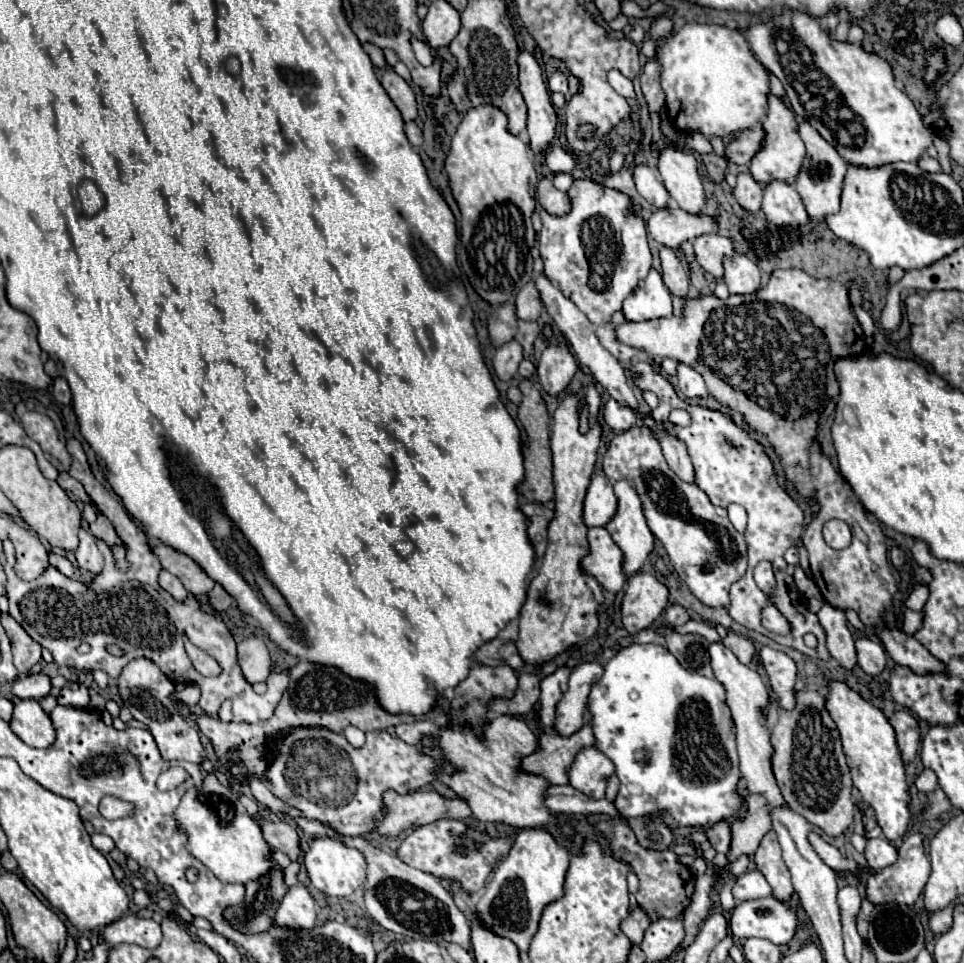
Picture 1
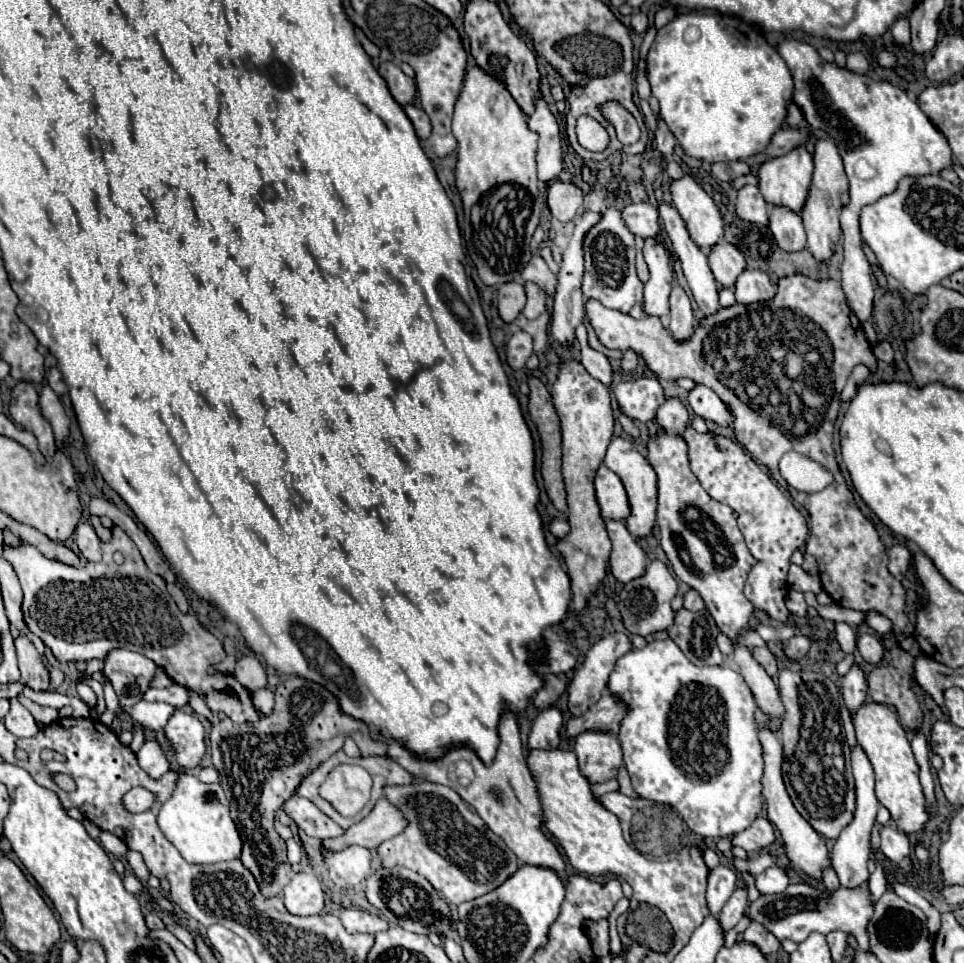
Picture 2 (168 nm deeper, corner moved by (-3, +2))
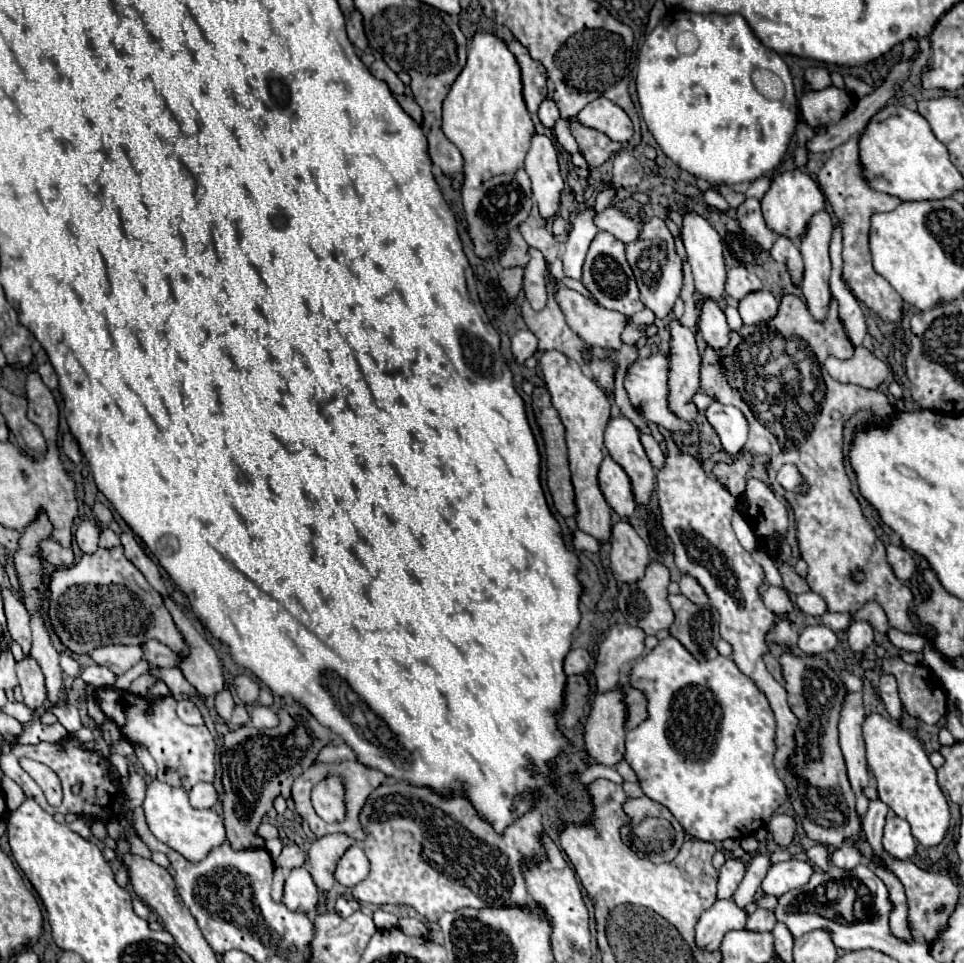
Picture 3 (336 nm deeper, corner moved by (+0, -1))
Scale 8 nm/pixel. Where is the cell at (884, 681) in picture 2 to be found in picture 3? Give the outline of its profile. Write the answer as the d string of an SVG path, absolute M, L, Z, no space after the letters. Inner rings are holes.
M888 657L882 661L882 675L896 677L900 701L910 717L934 725L946 715L946 693L924 665L908 665L900 657Z

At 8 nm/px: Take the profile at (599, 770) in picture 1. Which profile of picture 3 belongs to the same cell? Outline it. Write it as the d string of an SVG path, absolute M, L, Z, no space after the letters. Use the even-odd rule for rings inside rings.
M618 687L604 695L596 695L592 711L584 723L586 763L614 767L624 759L624 721L626 707Z

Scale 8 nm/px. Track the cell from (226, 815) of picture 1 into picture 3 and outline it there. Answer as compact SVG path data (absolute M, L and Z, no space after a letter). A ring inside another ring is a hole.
M158 779L150 781L144 799L144 813L154 837L192 863L200 863L212 849L226 843L222 817L214 809L194 809L188 801L188 791L182 791L182 787L170 787Z

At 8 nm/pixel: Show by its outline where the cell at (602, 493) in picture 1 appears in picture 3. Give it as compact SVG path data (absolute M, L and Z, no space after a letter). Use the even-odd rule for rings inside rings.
M604 457L602 465L600 465L598 485L600 485L600 491L604 493L606 503L620 517L630 517L634 513L636 503L634 503L634 497L632 497L632 487L630 487L628 475L610 457Z

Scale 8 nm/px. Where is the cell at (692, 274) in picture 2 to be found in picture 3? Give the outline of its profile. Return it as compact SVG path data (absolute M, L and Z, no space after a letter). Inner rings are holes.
M702 303L700 307L700 333L704 341L712 347L726 347L728 345L728 323L724 311L718 303Z

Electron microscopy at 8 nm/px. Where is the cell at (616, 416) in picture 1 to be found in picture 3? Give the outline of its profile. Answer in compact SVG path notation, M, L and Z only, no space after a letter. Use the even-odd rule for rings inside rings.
M652 355L648 359L638 359L630 365L626 379L624 379L624 389L630 397L630 403L634 405L634 409L638 411L638 407L642 407L642 417L650 423L656 423L668 431L688 431L690 423L678 419L670 409L668 409L668 369L670 369L670 361L668 357L662 355Z

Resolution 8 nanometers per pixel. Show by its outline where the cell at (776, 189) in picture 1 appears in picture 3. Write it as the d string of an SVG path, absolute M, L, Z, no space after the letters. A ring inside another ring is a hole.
M778 235L778 239L774 241L774 245L772 245L772 249L770 249L770 255L772 255L776 261L786 263L786 265L790 267L792 279L794 279L796 285L802 281L802 271L804 271L804 267L802 267L802 255L800 255L798 245L796 245L792 239L786 239L786 237Z

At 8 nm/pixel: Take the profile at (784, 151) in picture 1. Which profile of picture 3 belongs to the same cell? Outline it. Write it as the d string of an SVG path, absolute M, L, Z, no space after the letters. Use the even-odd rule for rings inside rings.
M792 169L792 171L778 173L772 179L770 189L766 191L766 195L762 197L760 203L762 203L764 219L774 233L790 237L790 239L800 239L804 235L804 229L806 229L810 217L824 209L826 199L818 187L818 183L808 173L804 173L802 169Z

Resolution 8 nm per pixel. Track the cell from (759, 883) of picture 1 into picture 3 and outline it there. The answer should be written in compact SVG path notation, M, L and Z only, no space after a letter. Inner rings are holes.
M792 859L792 861L786 861L786 863L776 863L766 873L766 877L762 881L762 891L766 895L780 897L780 895L808 883L812 873L814 873L814 869L806 861Z

